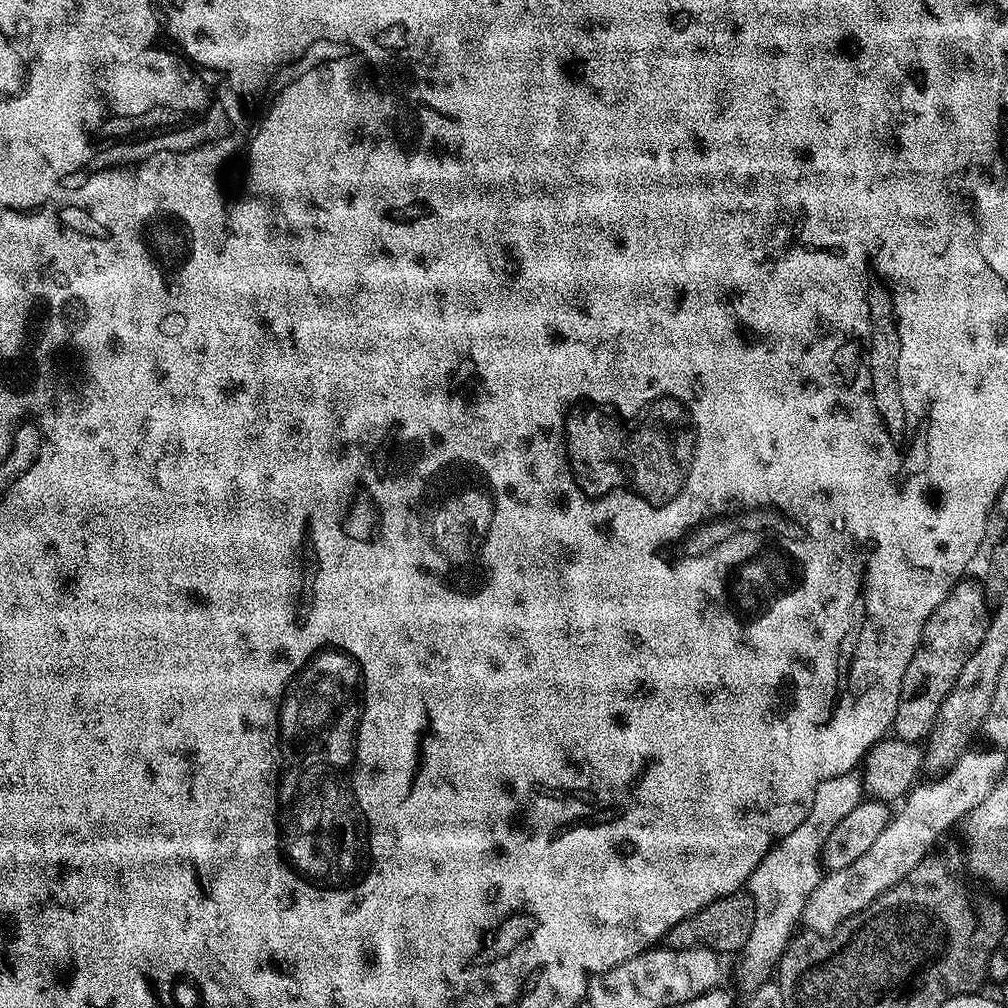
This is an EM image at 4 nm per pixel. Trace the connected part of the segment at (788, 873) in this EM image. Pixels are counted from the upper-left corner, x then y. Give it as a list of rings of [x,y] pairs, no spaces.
[[[855,771],[838,778],[826,778],[826,782],[814,790],[814,803],[810,805],[810,814],[806,814],[802,826],[790,830],[790,834],[782,837],[768,851],[766,858],[758,862],[746,885],[754,906],[754,926],[750,938],[746,938],[738,953],[740,961],[736,964],[736,984],[744,994],[757,992],[762,985],[769,983],[771,976],[768,975],[777,971],[782,954],[788,949],[788,941],[801,923],[806,902],[820,885],[826,838],[830,838],[834,826],[838,826],[838,822],[842,822],[842,818],[846,818],[846,814],[853,812],[861,802],[862,780]]]

